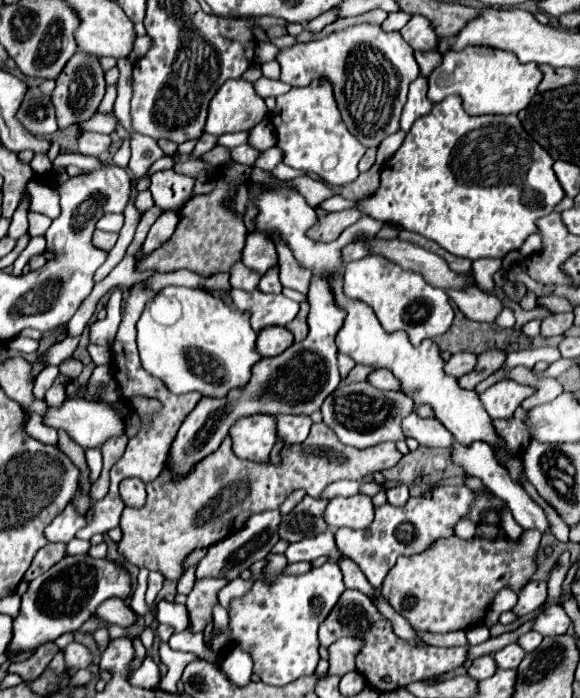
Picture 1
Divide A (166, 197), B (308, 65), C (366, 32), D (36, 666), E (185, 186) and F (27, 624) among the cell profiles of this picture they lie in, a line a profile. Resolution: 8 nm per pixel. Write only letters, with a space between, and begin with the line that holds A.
A E
B C
D
F

